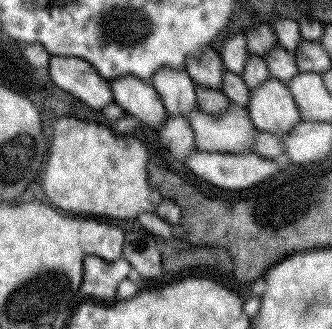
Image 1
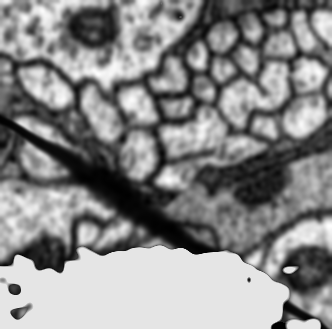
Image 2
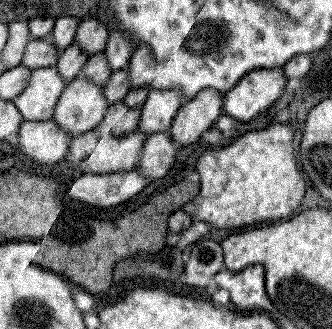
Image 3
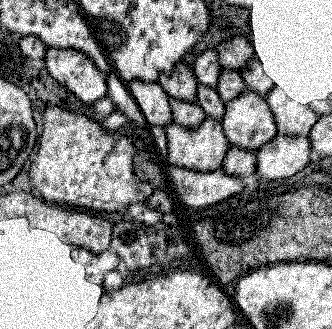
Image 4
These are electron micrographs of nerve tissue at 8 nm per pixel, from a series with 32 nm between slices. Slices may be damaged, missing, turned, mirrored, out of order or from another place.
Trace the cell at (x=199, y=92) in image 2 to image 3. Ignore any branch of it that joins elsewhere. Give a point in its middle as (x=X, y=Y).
(x=114, y=90)

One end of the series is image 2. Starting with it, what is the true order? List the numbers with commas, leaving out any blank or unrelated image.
2, 3, 4, 1

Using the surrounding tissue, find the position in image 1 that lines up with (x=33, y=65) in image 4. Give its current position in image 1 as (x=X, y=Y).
(x=39, y=75)

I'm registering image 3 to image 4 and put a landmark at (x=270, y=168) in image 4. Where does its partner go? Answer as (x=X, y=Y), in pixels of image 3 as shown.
(x=58, y=149)

